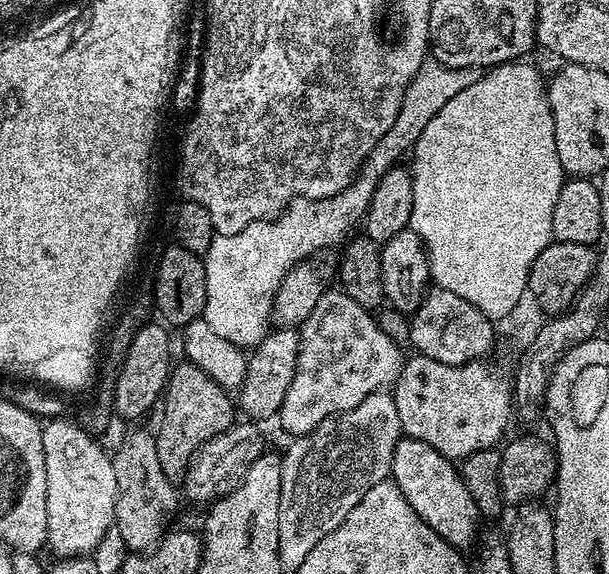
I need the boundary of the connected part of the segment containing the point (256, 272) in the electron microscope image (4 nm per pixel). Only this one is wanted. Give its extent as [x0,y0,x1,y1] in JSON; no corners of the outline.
[203,58,482,350]

